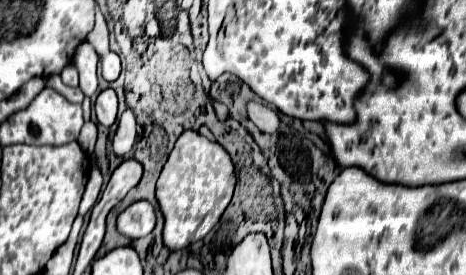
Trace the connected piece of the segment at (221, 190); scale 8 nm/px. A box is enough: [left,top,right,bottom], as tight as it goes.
[157,131,235,251]

